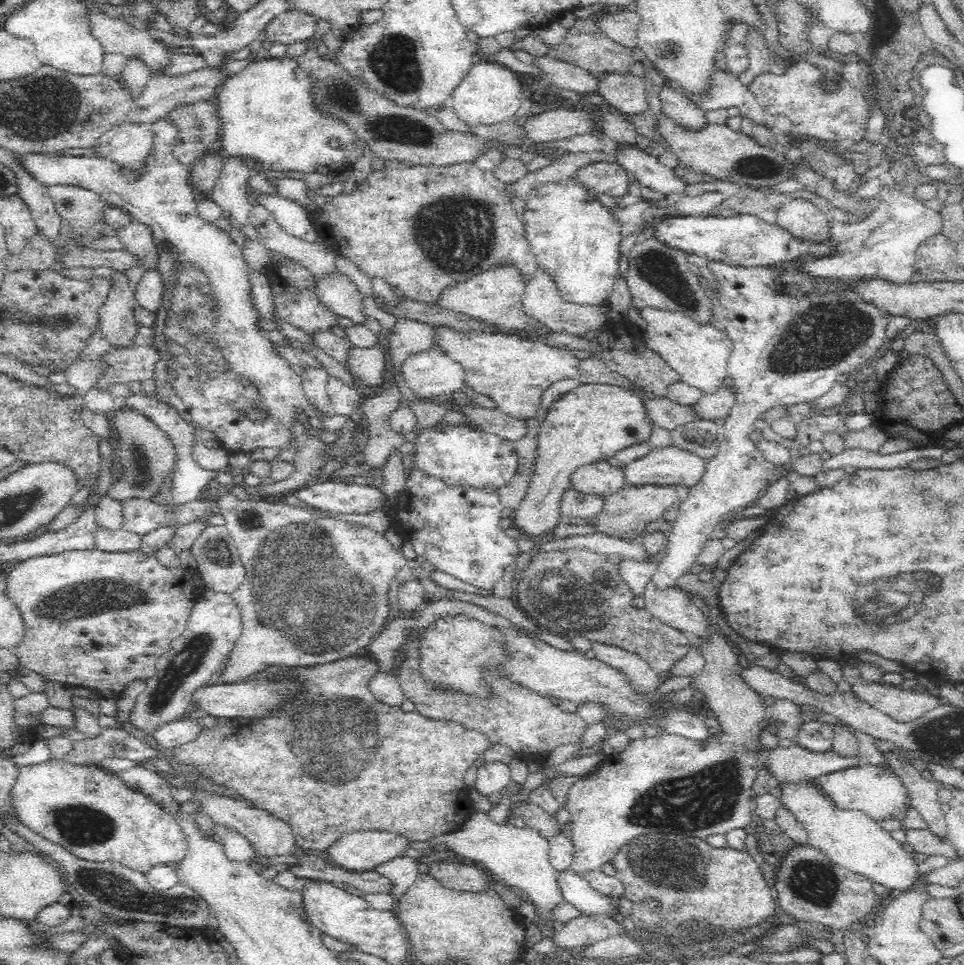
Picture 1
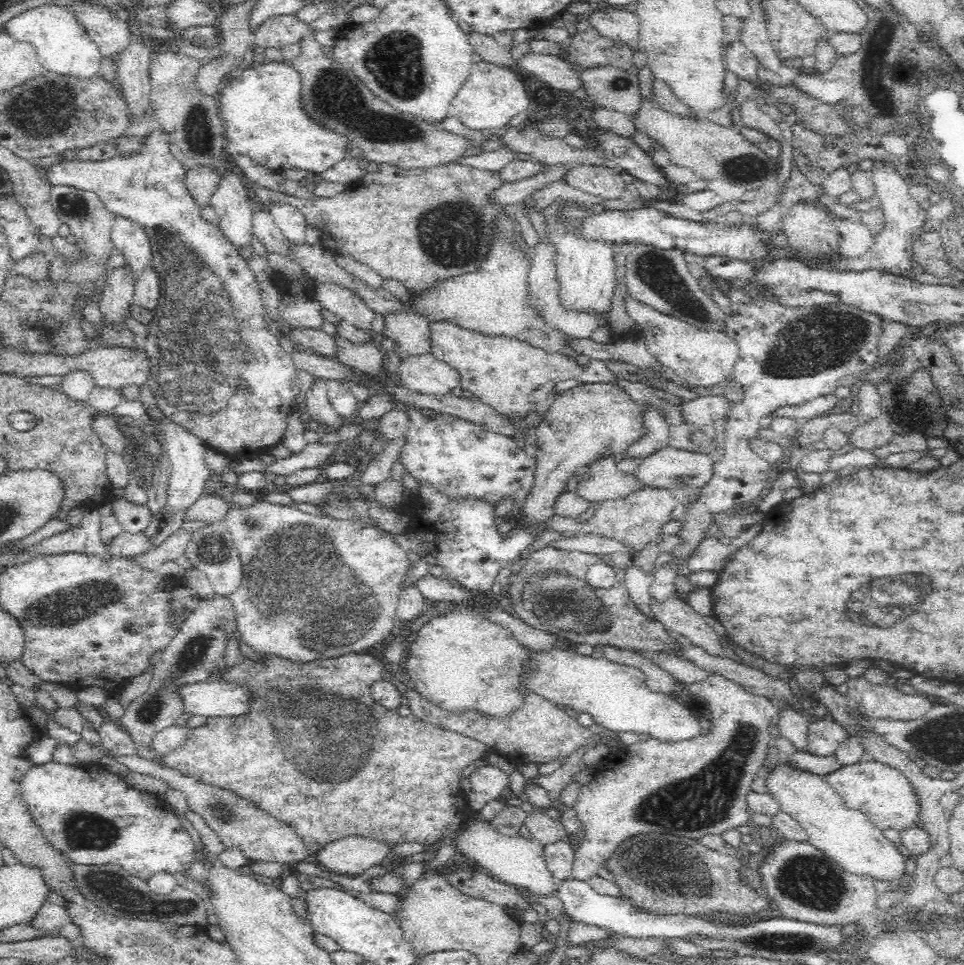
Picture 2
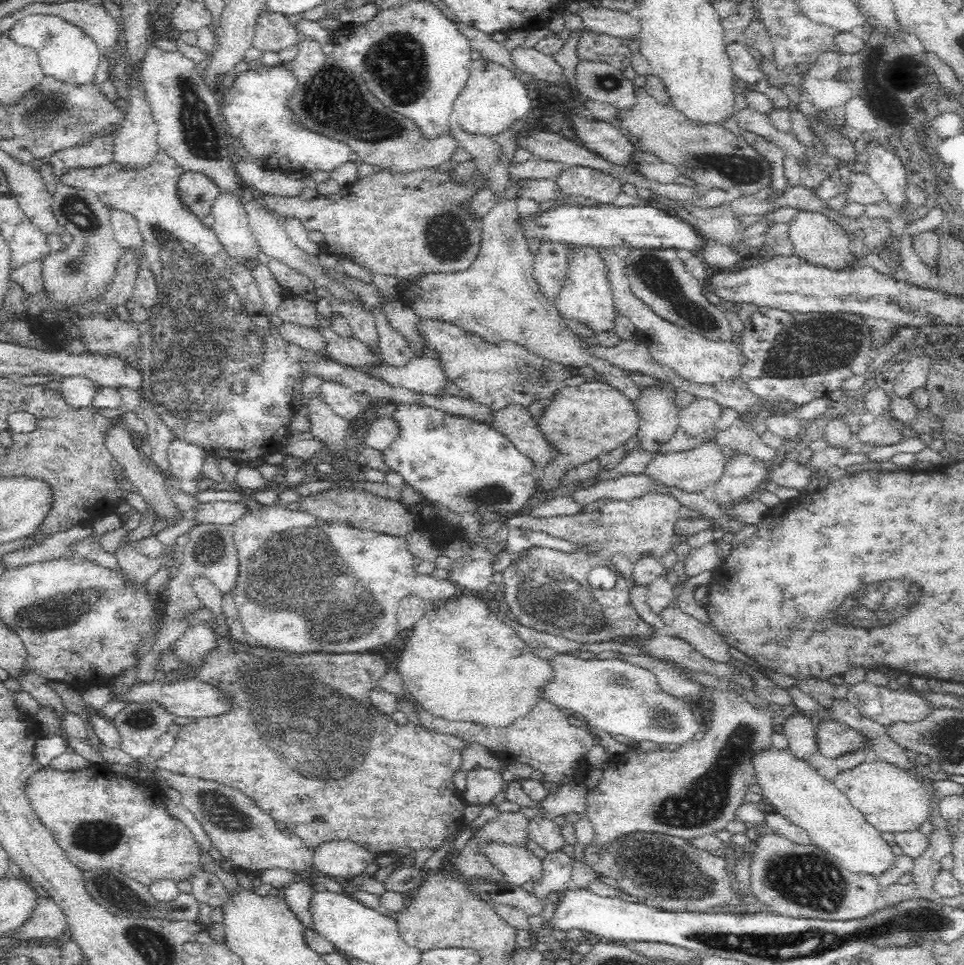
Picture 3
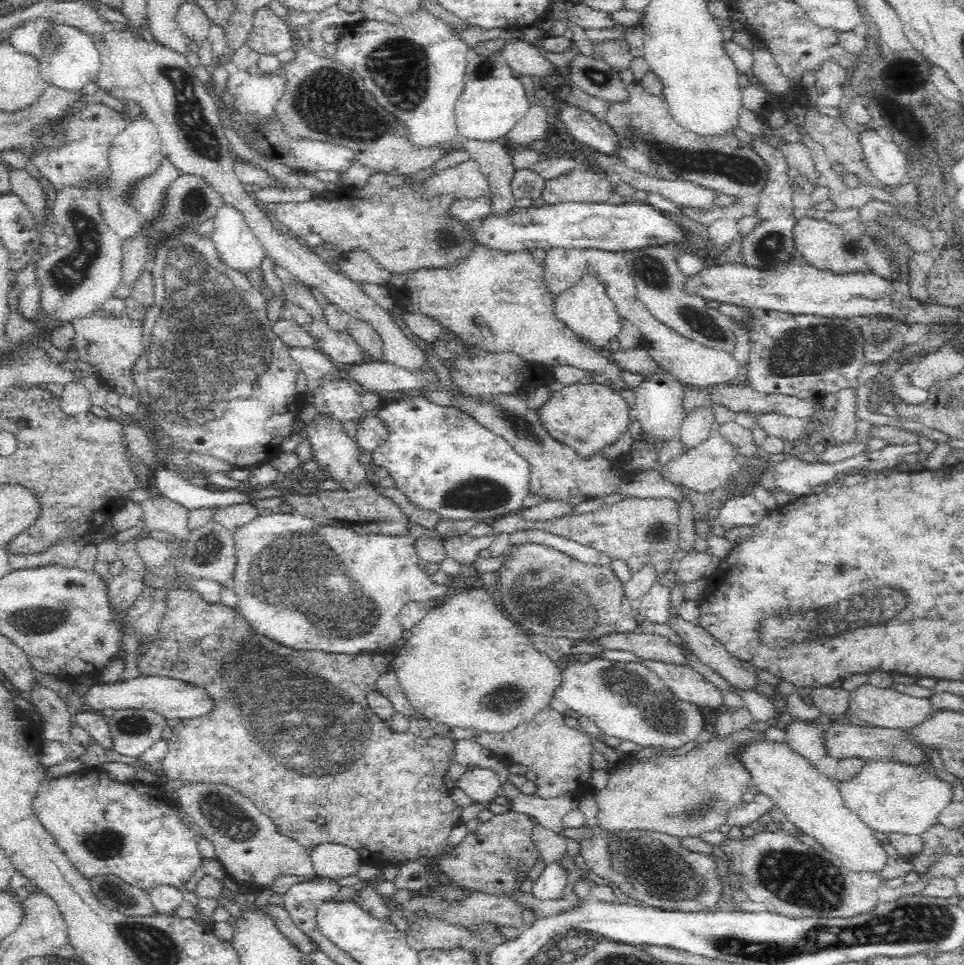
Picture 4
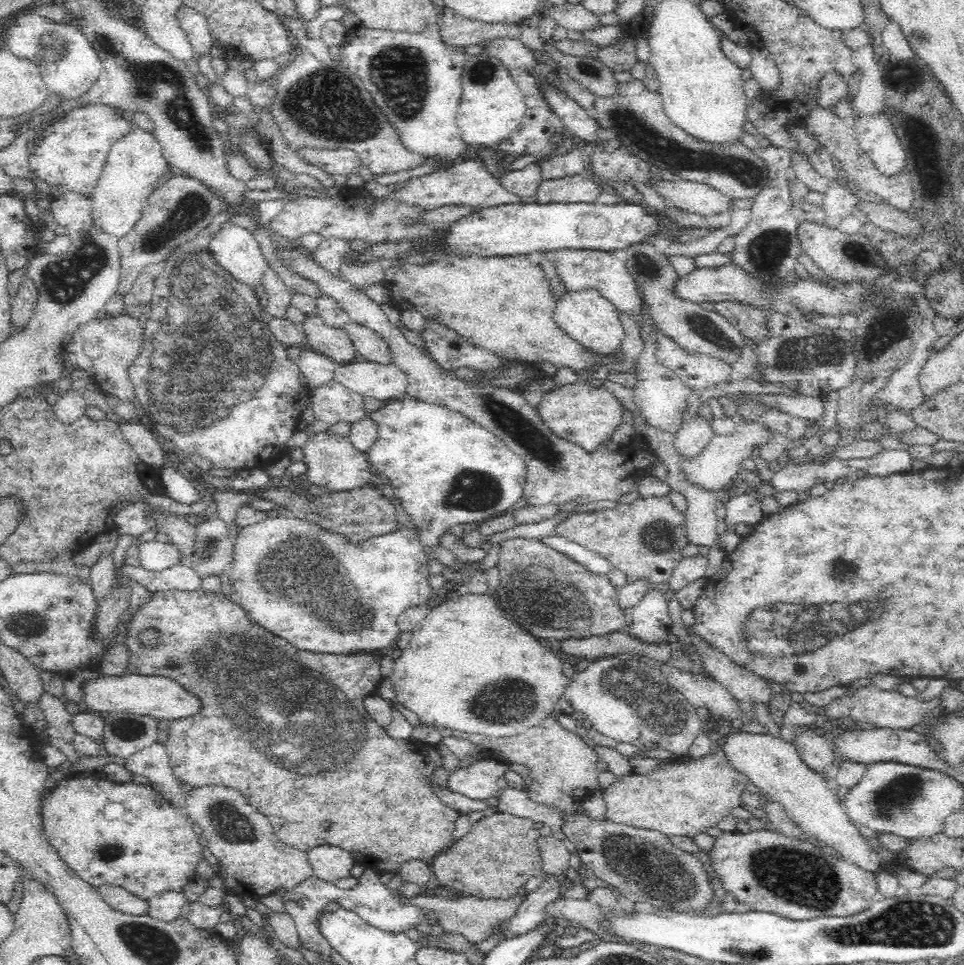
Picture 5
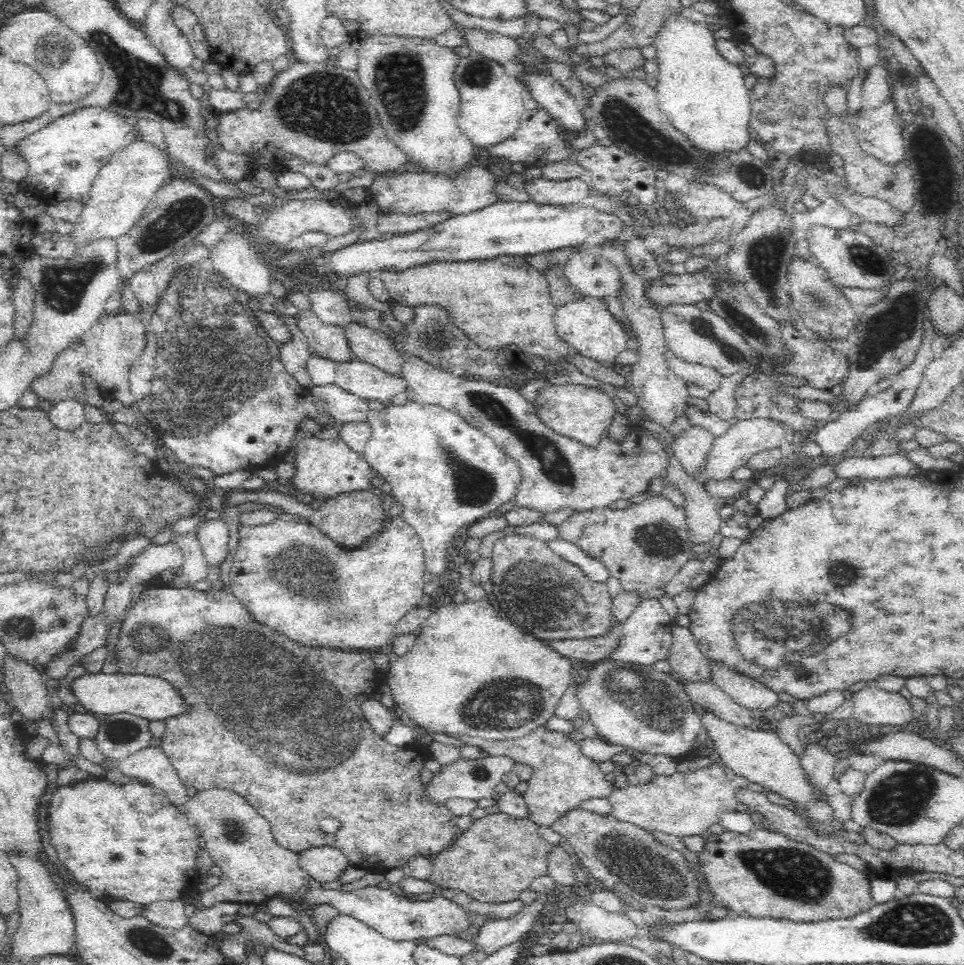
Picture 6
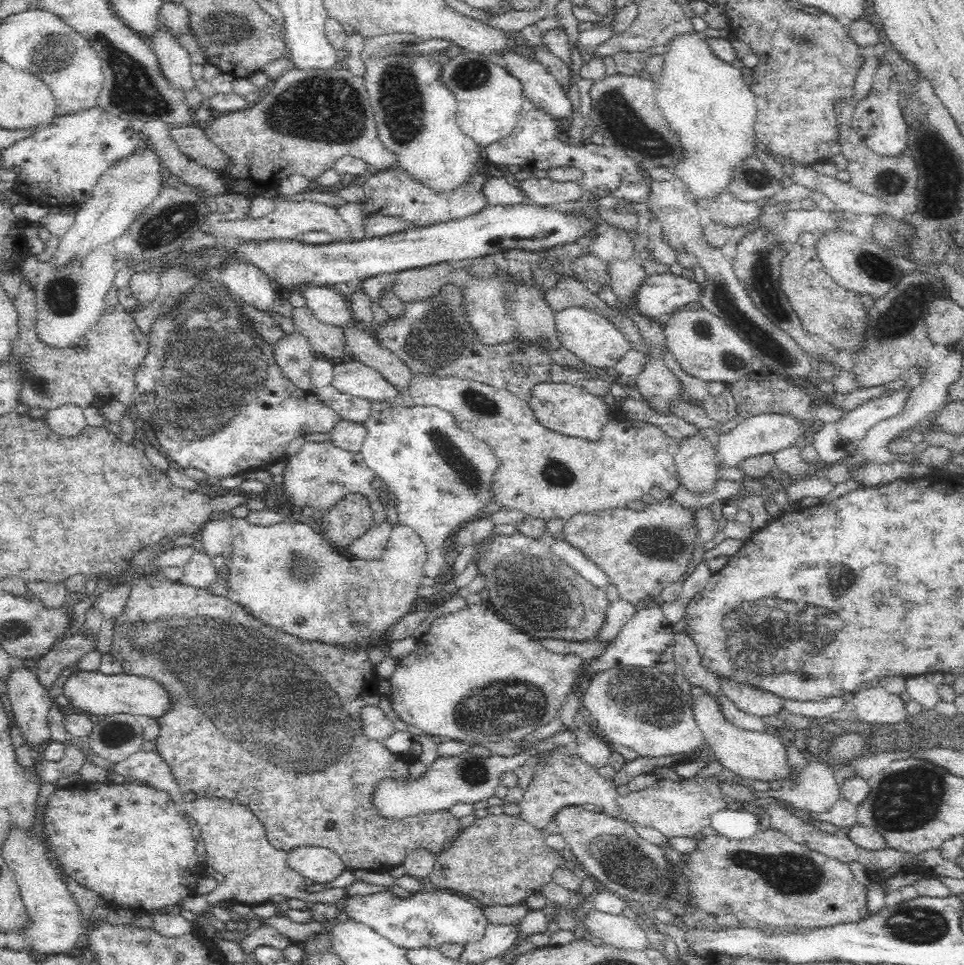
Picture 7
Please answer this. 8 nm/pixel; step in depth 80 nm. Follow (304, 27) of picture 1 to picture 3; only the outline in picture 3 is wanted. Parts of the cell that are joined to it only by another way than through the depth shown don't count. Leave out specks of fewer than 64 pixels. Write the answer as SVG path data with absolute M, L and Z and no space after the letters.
M262 12L255 24L252 46L260 51L279 52L292 45L298 45L302 34L286 15L278 12Z

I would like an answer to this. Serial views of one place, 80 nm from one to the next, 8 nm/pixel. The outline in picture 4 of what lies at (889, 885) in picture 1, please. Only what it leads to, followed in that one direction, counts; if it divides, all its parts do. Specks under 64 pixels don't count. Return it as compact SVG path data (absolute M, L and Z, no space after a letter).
M760 740L745 749L743 755L752 785L770 797L796 828L812 836L824 850L838 857L844 868L852 872L878 874L883 870L888 860L886 850L874 836L872 827L864 823L858 812L846 807L838 784L816 772L814 765L792 752L784 742Z

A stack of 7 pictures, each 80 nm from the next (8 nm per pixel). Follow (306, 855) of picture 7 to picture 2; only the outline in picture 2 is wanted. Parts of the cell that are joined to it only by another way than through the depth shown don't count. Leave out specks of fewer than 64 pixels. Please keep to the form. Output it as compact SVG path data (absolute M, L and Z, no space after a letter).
M350 835L326 844L313 860L336 874L356 876L378 866L394 850L378 837Z

